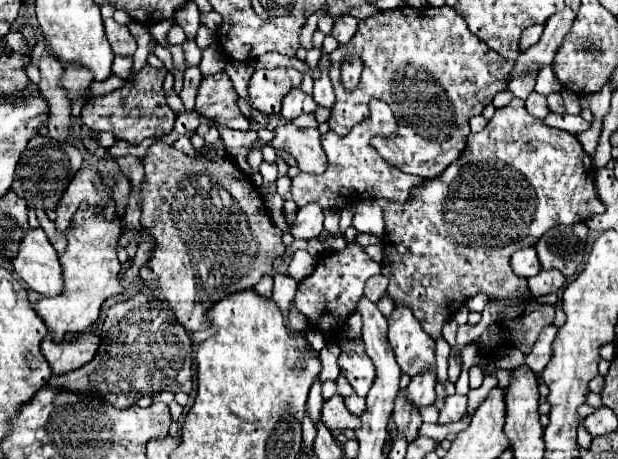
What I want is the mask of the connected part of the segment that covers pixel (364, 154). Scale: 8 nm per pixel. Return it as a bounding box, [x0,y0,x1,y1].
[290,100,422,208]

